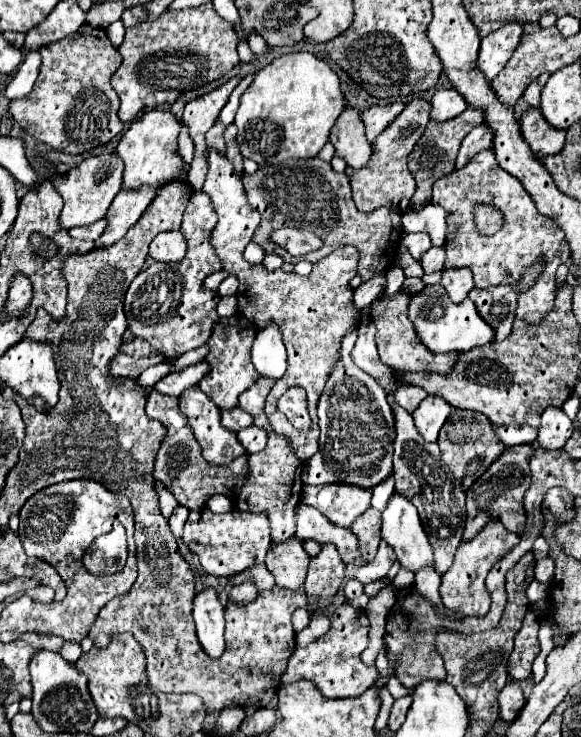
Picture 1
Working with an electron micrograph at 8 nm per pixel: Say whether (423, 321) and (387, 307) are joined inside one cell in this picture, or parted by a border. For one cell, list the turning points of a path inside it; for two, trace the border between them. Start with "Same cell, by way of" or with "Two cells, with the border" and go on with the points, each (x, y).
Two cells, with the border (411, 294), (407, 315), (410, 322), (413, 322), (414, 330), (417, 331), (418, 338), (422, 341), (422, 344), (434, 354), (459, 353)

